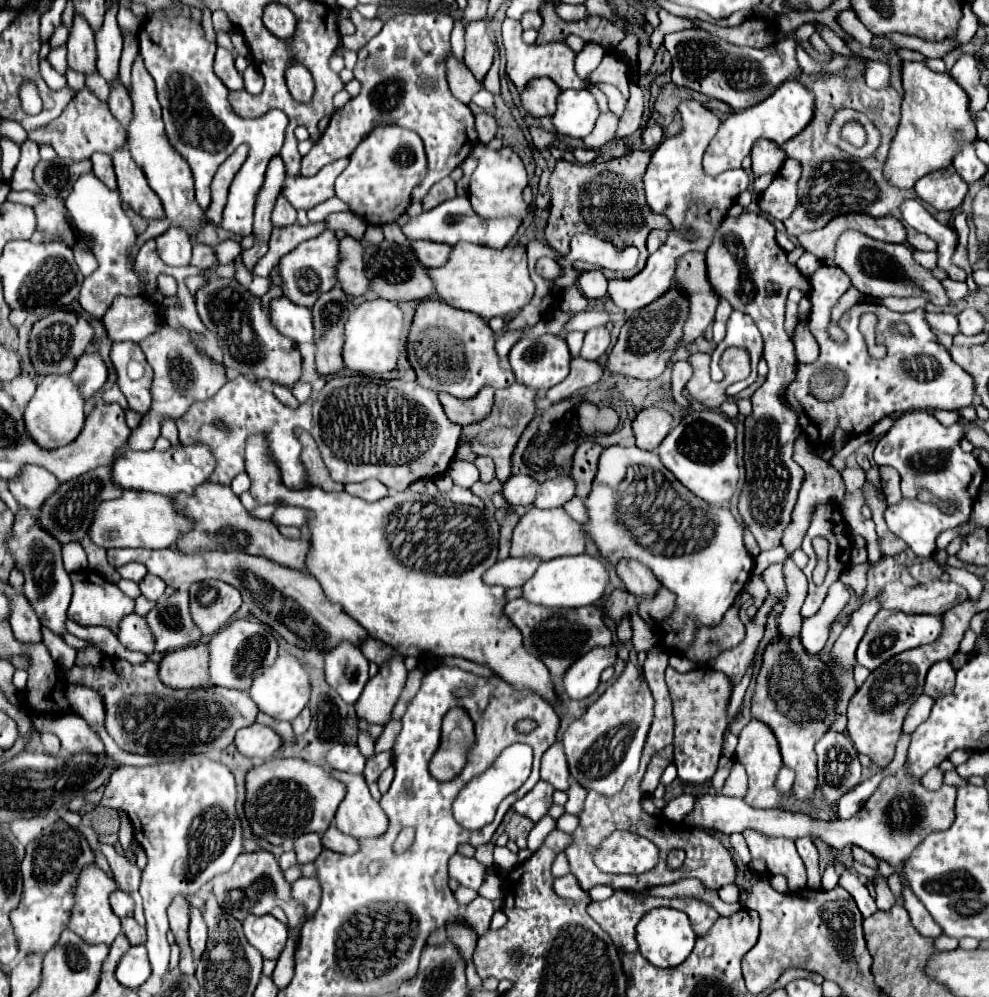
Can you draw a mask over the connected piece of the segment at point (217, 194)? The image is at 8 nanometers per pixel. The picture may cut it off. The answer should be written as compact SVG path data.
M238 146L234 154L230 154L226 158L226 162L218 168L214 180L212 180L212 202L210 208L206 210L206 218L212 220L214 224L222 222L222 208L226 204L226 194L230 188L232 178L236 176L236 172L240 170L240 166L246 162L248 156L248 146Z

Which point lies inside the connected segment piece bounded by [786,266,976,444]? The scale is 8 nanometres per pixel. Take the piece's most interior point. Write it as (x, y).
(918, 374)

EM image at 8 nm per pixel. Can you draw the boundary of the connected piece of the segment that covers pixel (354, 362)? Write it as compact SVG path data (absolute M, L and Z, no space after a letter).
M374 298L366 300L350 312L346 322L346 342L344 342L344 364L352 372L392 372L398 364L400 352L406 348L406 334L402 330L404 314L396 302Z

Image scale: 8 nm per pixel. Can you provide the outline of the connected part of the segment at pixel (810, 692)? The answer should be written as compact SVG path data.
M776 634L764 650L762 668L756 676L752 696L752 718L764 722L774 732L784 766L796 772L792 794L796 794L800 800L812 798L816 790L814 744L832 728L836 720L836 704L840 700L840 684L836 680L826 684L822 680L824 670L828 670L828 664L820 658L820 654L808 654L798 636L788 640Z

